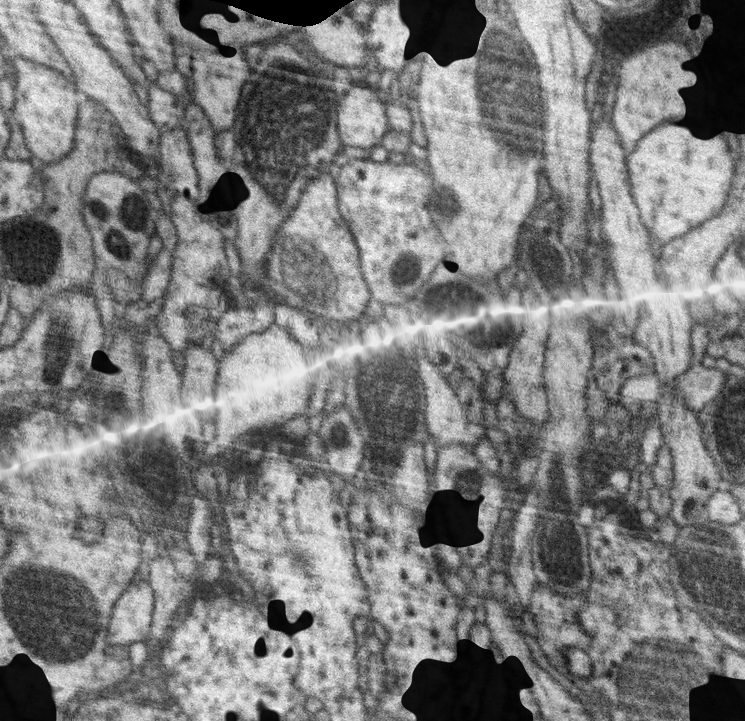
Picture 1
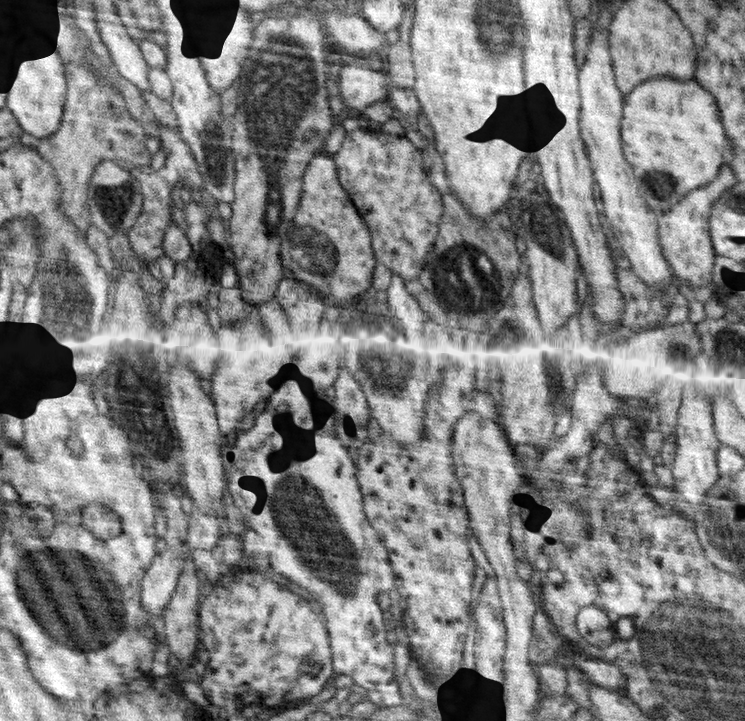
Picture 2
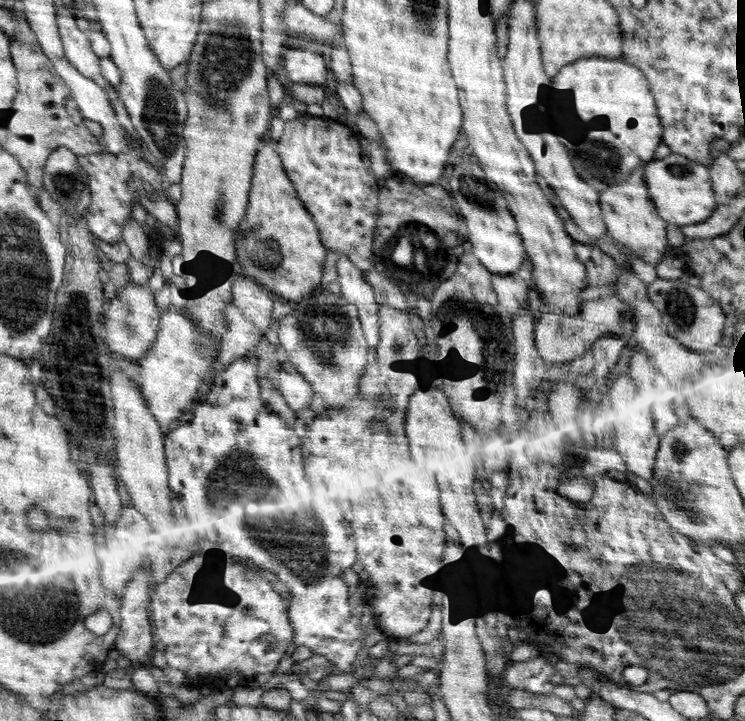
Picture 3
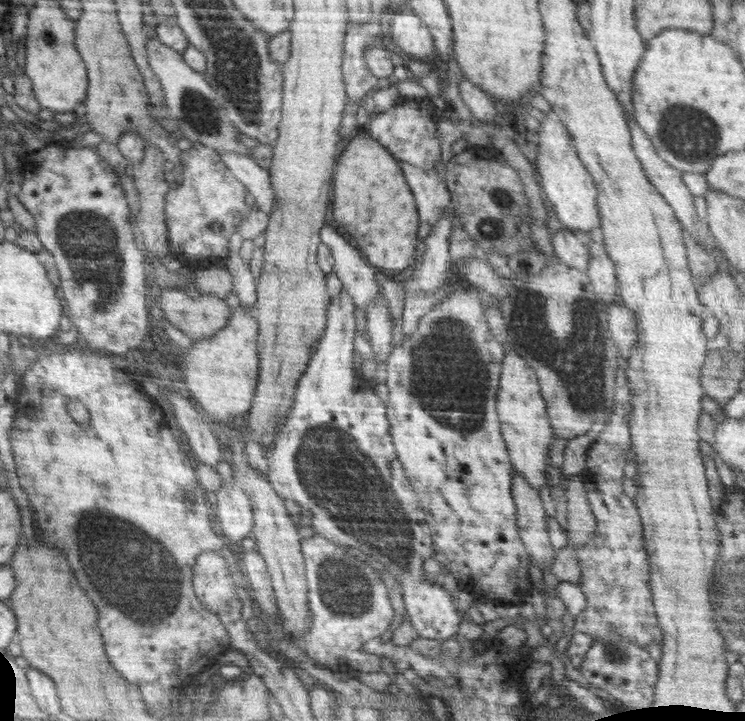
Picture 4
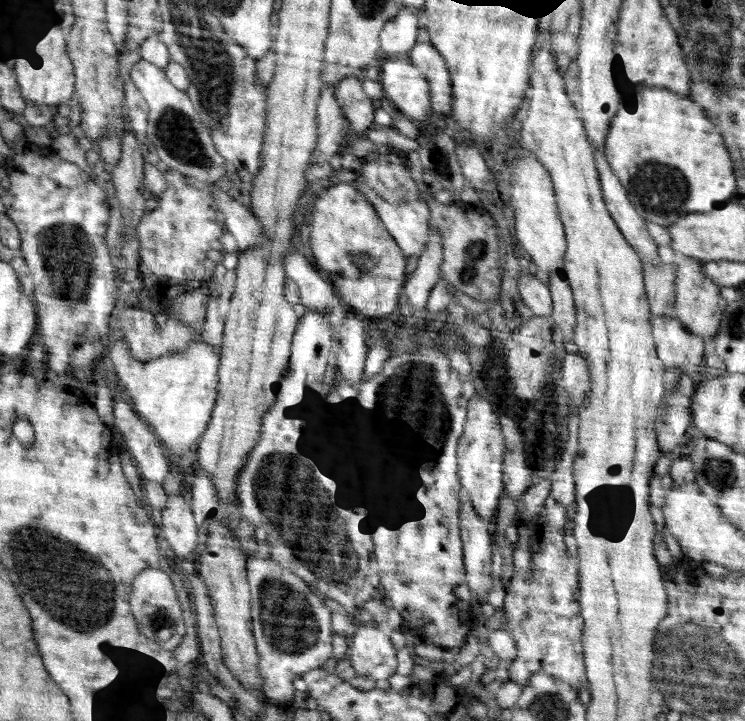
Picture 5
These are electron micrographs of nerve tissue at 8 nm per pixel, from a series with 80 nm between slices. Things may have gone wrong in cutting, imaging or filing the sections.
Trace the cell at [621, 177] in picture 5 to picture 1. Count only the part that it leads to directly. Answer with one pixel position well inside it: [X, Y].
[682, 176]

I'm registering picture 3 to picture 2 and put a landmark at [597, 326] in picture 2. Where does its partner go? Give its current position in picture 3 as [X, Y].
[548, 288]

